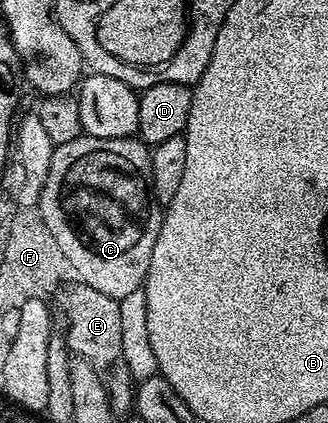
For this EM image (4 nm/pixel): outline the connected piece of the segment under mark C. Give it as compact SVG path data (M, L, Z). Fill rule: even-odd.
M78 134L75 140L66 140L55 147L50 165L48 166L48 182L44 182L42 197L38 199L36 209L42 215L44 225L52 232L58 245L64 250L65 257L71 263L73 275L81 283L92 286L92 290L100 290L100 294L108 294L113 300L123 300L128 294L139 291L145 285L148 274L148 262L152 258L152 246L156 246L156 238L160 234L160 226L164 215L163 209L152 199L150 175L152 174L152 162L150 161L151 149L143 144L141 139L125 136L124 138L96 138Z

